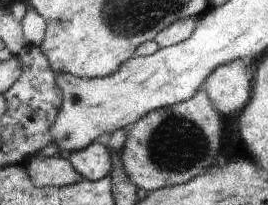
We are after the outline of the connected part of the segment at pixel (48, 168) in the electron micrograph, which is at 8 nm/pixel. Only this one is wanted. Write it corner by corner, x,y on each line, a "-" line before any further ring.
67,154
36,155
29,160
27,168
38,187
66,187
76,185
84,178

